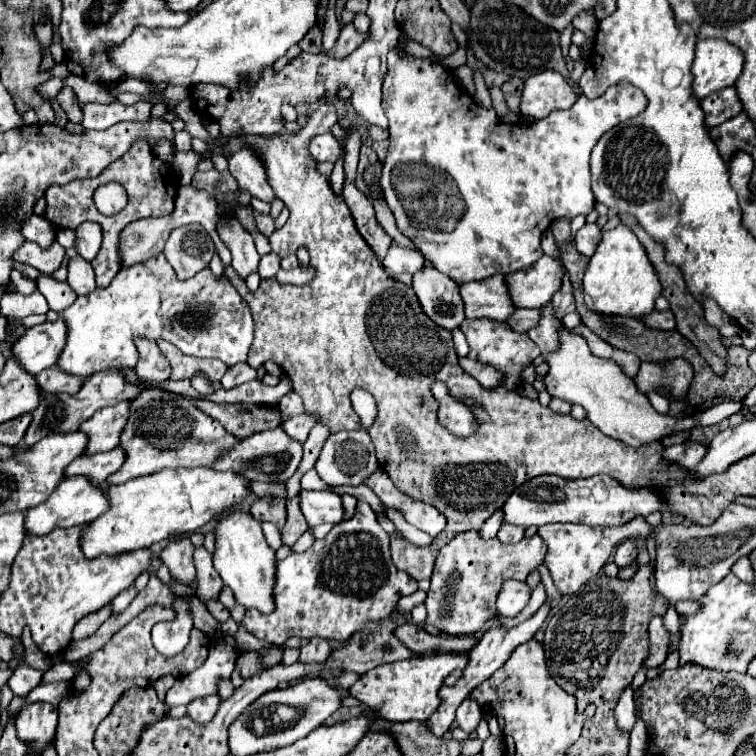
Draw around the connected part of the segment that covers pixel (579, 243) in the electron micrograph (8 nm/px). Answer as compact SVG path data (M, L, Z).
M586 223L586 225L584 225L582 229L578 229L578 233L576 233L576 247L578 247L578 251L580 251L582 255L590 257L590 255L594 253L594 249L596 249L600 237L602 237L602 233L600 233L598 225L596 225L596 223Z

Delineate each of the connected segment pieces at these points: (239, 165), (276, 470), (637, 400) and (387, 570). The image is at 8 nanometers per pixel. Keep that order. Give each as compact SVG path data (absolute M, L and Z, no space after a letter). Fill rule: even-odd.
M240 149L232 153L228 157L228 163L230 163L230 173L238 181L240 189L248 191L252 197L258 197L260 201L268 201L270 205L274 203L276 195L268 185L262 161L250 149Z
M276 427L270 431L260 431L254 433L246 439L242 439L236 447L232 447L218 463L214 463L214 469L220 471L234 471L234 473L242 473L244 477L248 477L250 481L264 481L264 483L272 483L272 481L288 481L294 471L298 469L300 461L302 461L302 449L304 445L300 441L292 441L292 437L288 437L288 433L284 433L284 429Z
M562 321L558 329L558 347L552 353L546 353L544 361L550 367L548 373L544 375L544 385L552 397L560 397L568 403L582 405L586 409L586 419L592 421L602 433L614 439L620 439L632 447L652 443L656 439L672 435L674 431L680 433L680 431L696 426L717 424L742 408L741 401L725 401L701 413L695 413L693 417L686 417L686 419L674 419L668 415L660 415L650 405L648 397L636 389L634 381L612 359L602 359L602 357L592 355L588 341L582 335L566 329Z
M358 501L354 517L350 517L350 519L346 519L346 521L334 525L332 531L330 531L324 539L314 541L314 545L312 545L308 551L304 551L304 553L292 553L292 555L286 557L284 561L278 561L278 565L276 565L276 587L274 587L276 609L274 609L270 615L262 615L262 613L256 611L256 609L248 609L248 611L246 611L246 617L244 617L244 621L242 621L242 625L244 625L254 637L264 639L264 641L268 641L268 643L272 643L272 645L284 645L284 641L286 641L288 637L294 637L294 635L296 635L296 637L308 637L308 639L312 639L312 637L324 637L324 639L326 639L326 637L330 637L330 639L348 639L348 637L352 637L352 633L356 633L356 629L362 629L368 621L382 621L384 617L388 617L388 615L394 611L398 599L404 597L404 595L414 593L416 589L418 589L416 579L408 577L408 573L398 571L398 569L392 565L390 537L388 537L386 531L380 527L376 513L370 509L370 505L368 505L366 501Z

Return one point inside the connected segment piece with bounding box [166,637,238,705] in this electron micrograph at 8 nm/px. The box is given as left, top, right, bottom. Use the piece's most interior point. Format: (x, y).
(204, 681)

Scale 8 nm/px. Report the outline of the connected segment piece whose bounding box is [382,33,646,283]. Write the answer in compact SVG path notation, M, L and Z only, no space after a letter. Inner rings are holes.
M400 33L396 47L388 51L388 73L386 73L384 85L382 85L382 109L384 109L384 113L386 113L388 121L390 121L390 147L388 147L388 157L384 161L384 171L382 171L382 189L384 189L384 197L386 197L388 207L396 217L398 229L418 245L418 249L424 253L424 257L430 259L438 271L452 277L456 283L480 281L480 279L492 277L496 273L514 273L514 271L520 271L520 269L532 265L534 261L538 261L542 257L540 237L542 237L544 229L550 227L552 221L556 221L560 217L570 217L572 219L576 215L588 215L594 209L596 201L594 201L594 195L592 195L592 189L590 189L590 163L588 163L592 147L596 145L596 141L608 129L612 129L614 125L618 125L618 123L622 123L622 121L626 121L630 117L636 117L646 107L644 93L640 89L628 85L628 83L618 83L618 85L608 87L608 91L604 95L600 95L598 99L594 99L594 101L580 95L578 101L566 111L550 113L548 117L544 117L540 121L534 121L530 125L508 125L508 123L502 123L496 117L494 109L480 107L466 91L462 91L456 85L456 77L454 77L452 69L444 67L442 63L438 63L434 59L422 59L422 57L410 55L402 47L402 43L408 41L408 39L410 37L404 37L404 33ZM454 181L456 181L458 193L460 193L462 203L464 203L464 213L456 223L454 223Z

